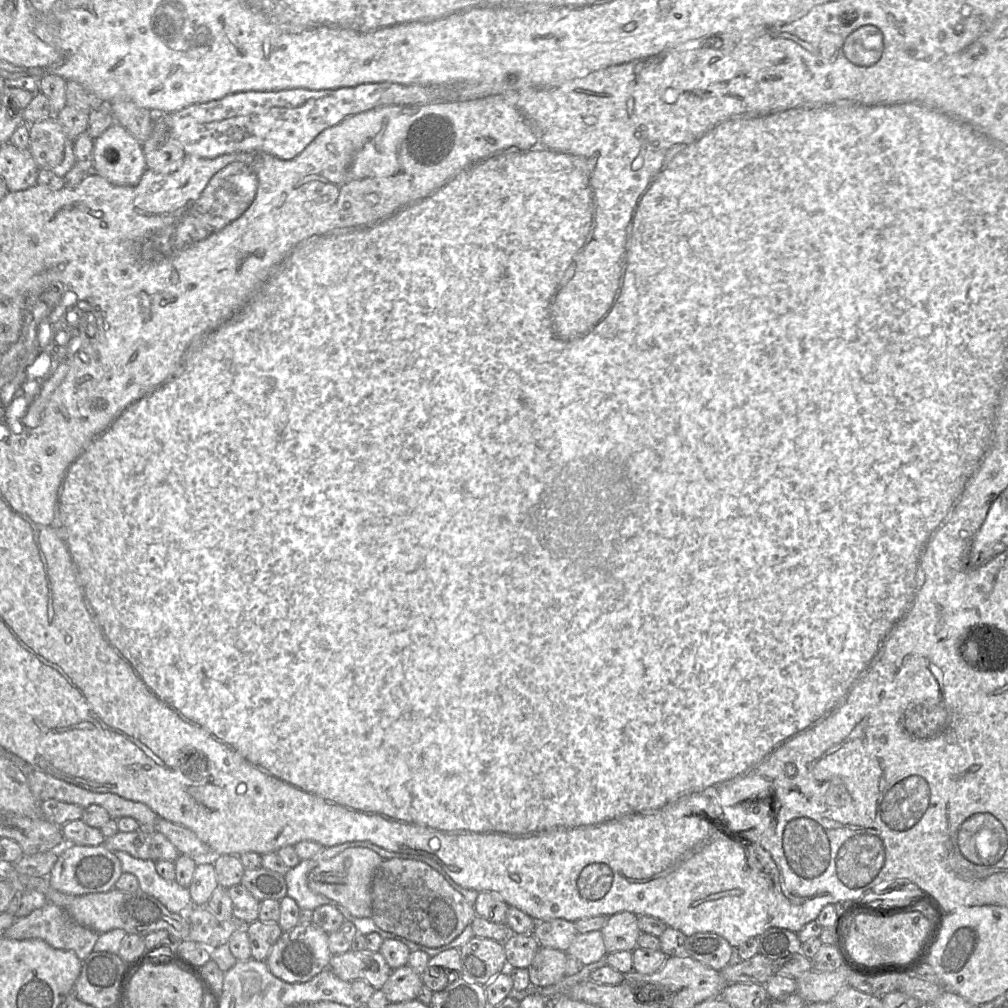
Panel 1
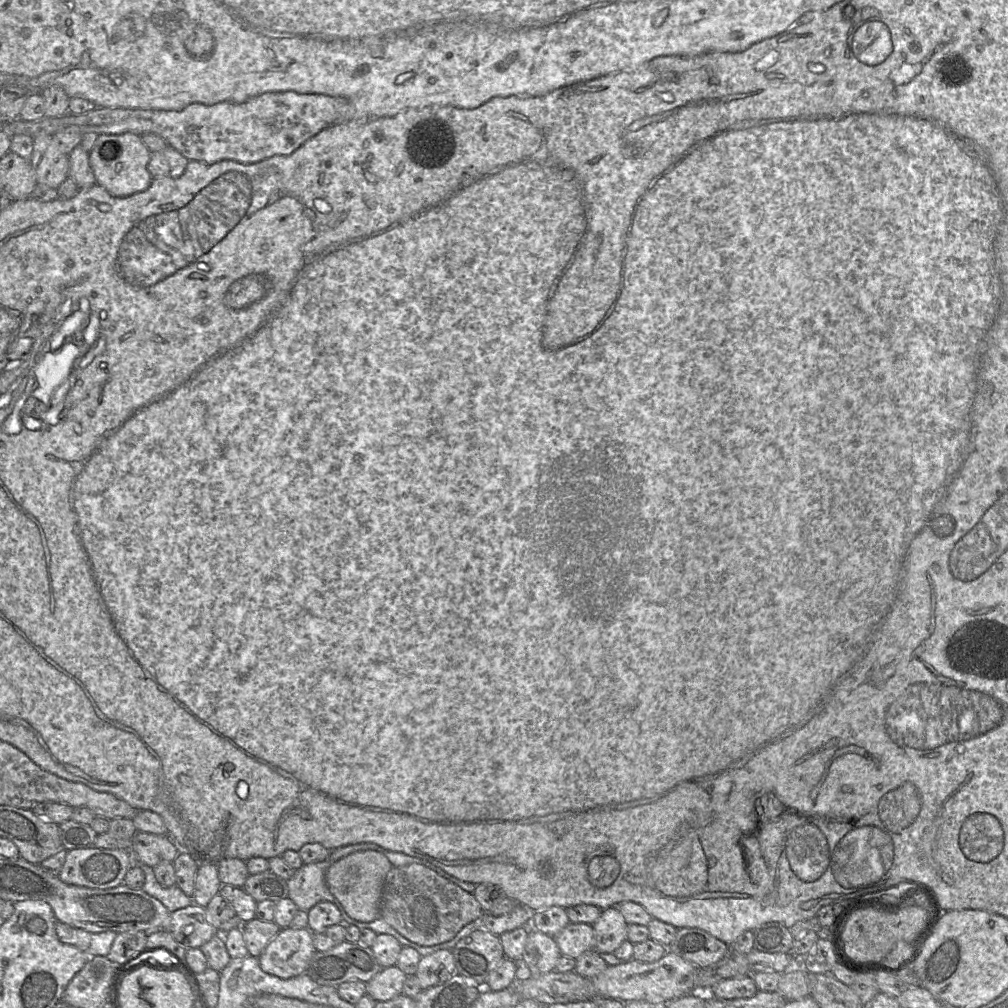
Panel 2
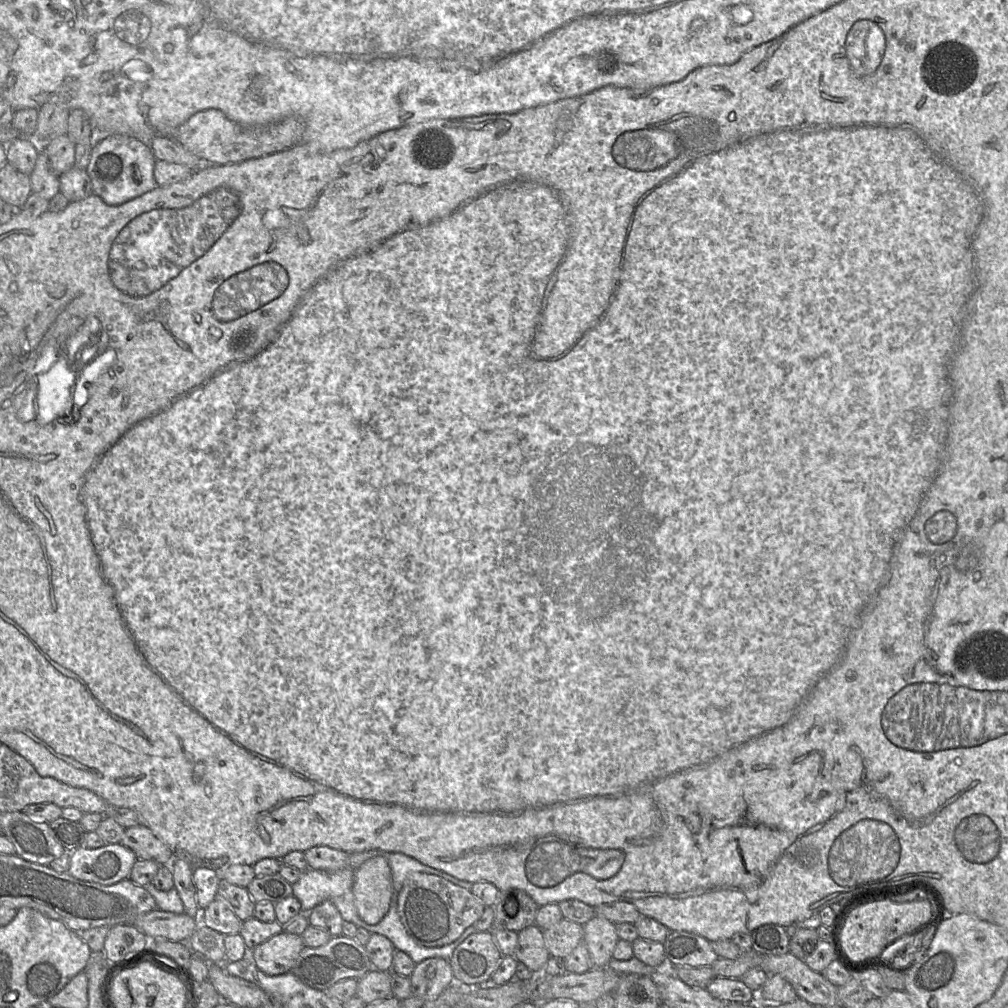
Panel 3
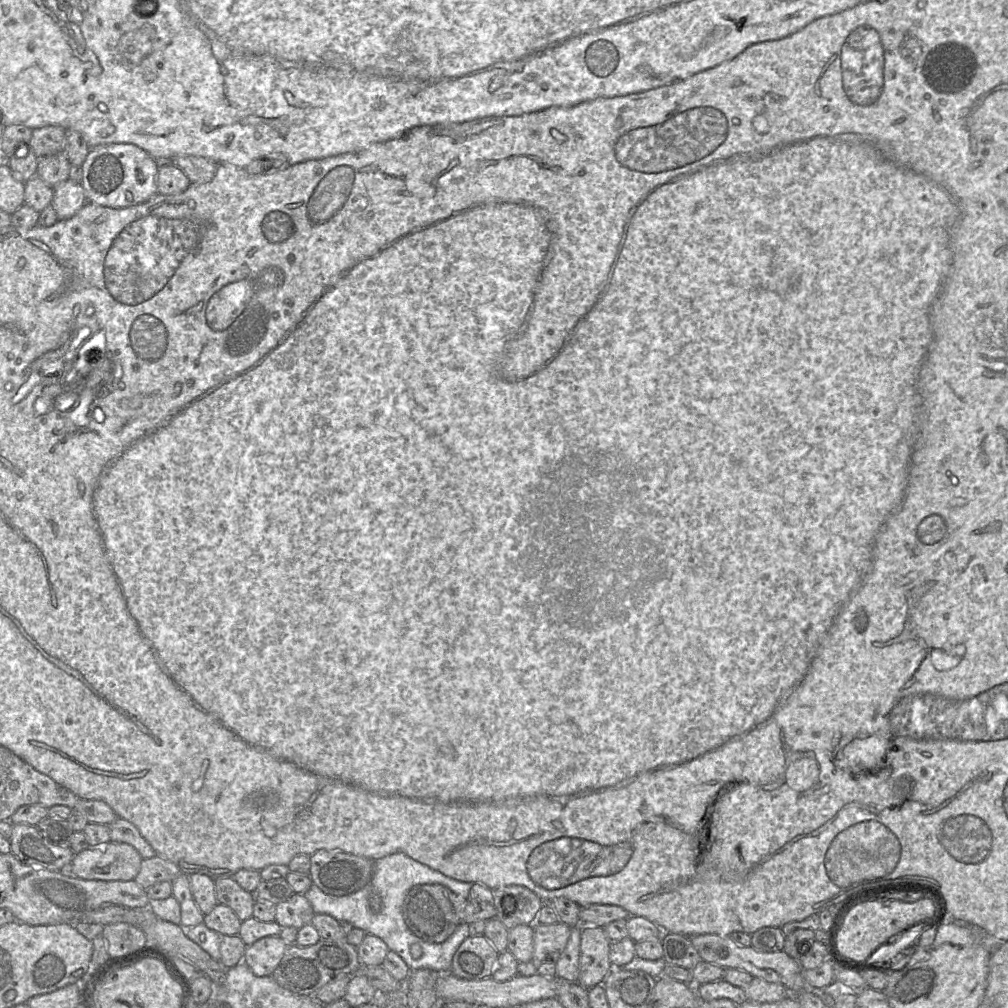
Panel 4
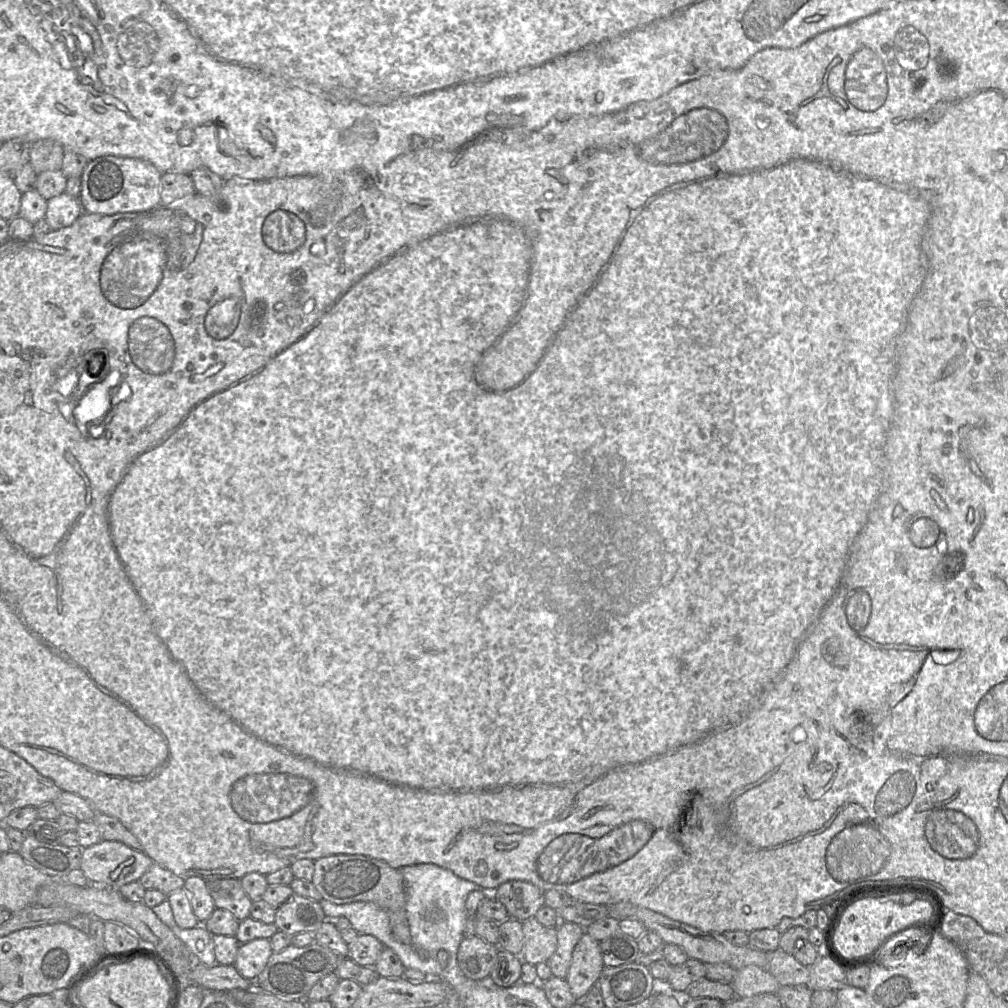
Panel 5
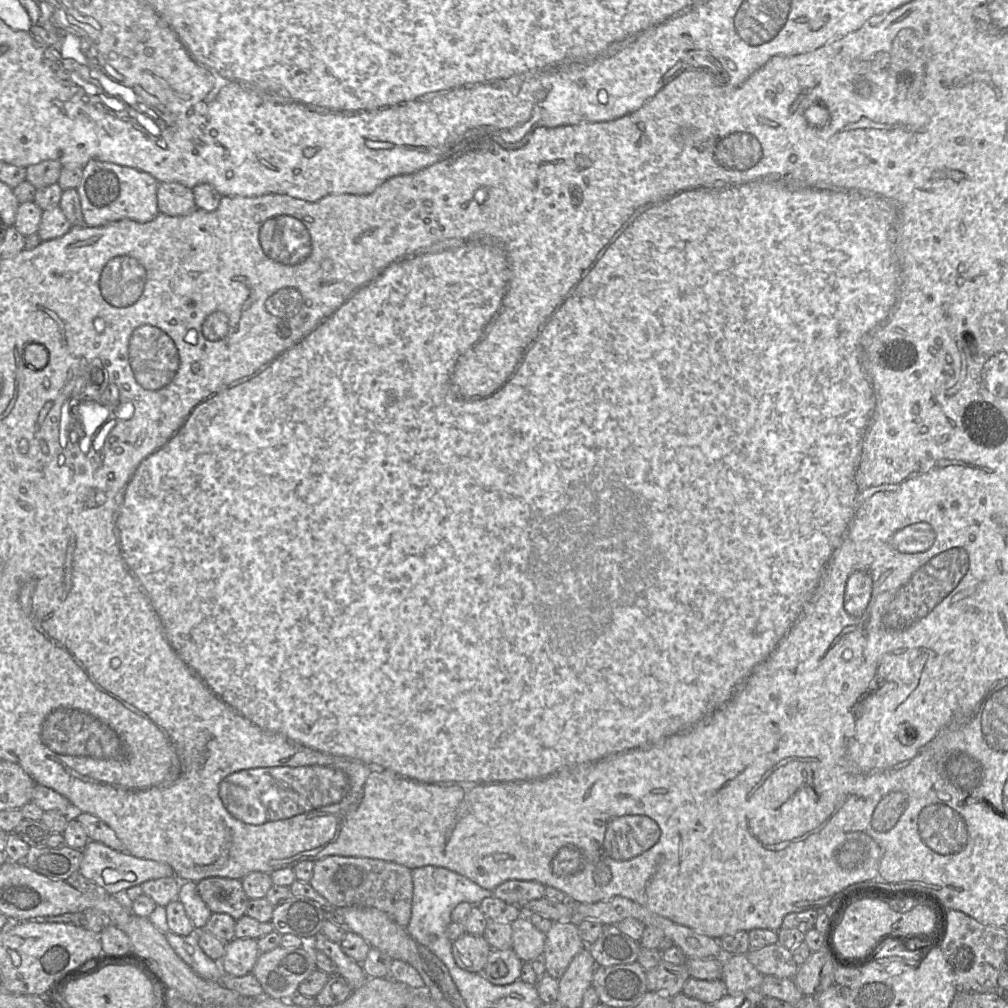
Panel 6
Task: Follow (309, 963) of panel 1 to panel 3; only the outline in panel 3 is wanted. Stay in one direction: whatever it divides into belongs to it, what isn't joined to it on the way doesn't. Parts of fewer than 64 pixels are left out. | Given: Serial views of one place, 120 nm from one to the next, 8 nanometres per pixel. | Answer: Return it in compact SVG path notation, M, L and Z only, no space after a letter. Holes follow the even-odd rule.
M283 930L249 950L249 957L261 972L276 976L292 970L303 948L301 936Z

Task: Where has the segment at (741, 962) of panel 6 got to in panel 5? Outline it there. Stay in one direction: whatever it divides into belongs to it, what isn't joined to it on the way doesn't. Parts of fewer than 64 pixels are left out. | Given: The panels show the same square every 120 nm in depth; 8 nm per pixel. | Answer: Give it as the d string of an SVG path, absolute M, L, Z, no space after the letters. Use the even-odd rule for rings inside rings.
M755 965L738 969L730 985L737 998L751 997L758 994L776 994L780 986L773 975Z

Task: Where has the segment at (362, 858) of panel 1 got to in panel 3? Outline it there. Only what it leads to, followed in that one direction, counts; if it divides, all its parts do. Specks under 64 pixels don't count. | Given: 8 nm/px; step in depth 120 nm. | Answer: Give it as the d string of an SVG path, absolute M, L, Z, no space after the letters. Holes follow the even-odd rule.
M372 857L355 871L352 886L359 917L369 925L378 924L392 902L391 868L386 858Z

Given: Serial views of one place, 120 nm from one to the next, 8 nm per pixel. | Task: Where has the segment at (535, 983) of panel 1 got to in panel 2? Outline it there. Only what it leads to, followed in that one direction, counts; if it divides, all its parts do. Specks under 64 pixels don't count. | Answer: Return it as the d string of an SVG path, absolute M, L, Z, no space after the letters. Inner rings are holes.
M529 929L522 960L529 968L531 977L554 971L560 957L561 953L554 937Z

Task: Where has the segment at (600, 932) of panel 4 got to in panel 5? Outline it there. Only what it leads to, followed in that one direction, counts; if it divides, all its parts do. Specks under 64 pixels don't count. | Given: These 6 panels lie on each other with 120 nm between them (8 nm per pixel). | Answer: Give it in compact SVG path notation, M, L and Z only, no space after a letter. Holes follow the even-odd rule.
M584 932L574 948L572 962L565 979L577 1002L597 985L604 967L599 942Z

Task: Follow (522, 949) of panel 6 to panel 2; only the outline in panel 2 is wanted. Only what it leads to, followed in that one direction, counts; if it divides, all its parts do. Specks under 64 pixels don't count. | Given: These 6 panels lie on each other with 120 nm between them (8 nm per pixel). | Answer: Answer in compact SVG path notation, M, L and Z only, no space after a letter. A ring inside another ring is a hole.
M569 923L555 937L562 956L577 959L587 951L595 949L595 936L592 925Z

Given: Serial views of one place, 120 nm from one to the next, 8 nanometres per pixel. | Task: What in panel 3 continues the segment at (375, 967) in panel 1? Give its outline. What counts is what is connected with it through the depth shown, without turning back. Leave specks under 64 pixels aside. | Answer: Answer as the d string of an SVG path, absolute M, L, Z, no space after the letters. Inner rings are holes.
M341 935L331 937L326 944L320 947L304 947L290 972L310 988L325 991L341 980L360 979L371 969L373 968L365 947L354 938Z

